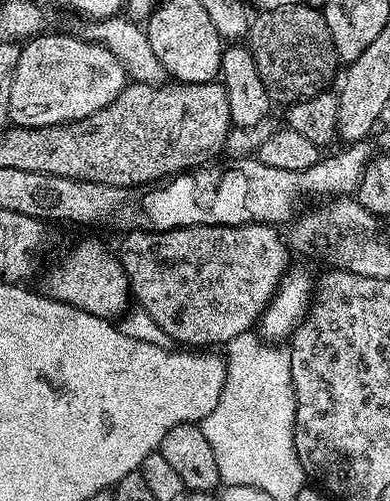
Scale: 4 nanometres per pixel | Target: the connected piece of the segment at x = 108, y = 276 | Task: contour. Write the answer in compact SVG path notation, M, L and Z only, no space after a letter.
M86 238L83 242L76 243L59 262L52 263L51 266L47 268L46 275L42 278L42 286L41 289L45 291L49 297L55 298L58 302L80 308L92 316L100 316L101 318L109 318L111 320L125 315L132 302L130 281L122 267L121 257L119 257L115 251L113 254L98 238Z

